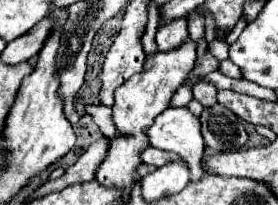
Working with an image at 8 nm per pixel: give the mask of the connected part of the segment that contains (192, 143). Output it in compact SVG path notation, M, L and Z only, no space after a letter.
M187 107L165 109L155 119L155 125L147 129L149 143L157 149L181 155L191 169L193 181L203 177L201 159L205 153L205 141L201 137L199 119Z

